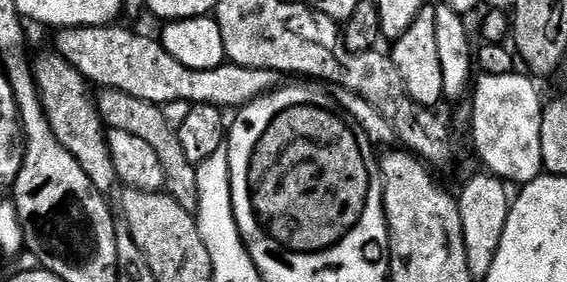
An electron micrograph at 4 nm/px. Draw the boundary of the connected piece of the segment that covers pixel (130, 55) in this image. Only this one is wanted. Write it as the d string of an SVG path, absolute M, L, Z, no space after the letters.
M104 25L101 27L64 27L56 30L54 50L81 77L85 77L88 84L102 89L121 89L121 93L129 93L133 97L141 97L141 101L158 103L160 105L169 101L189 101L192 105L204 103L213 105L220 109L238 109L247 107L255 99L260 99L262 95L269 95L280 86L281 76L277 71L269 69L245 69L245 65L237 65L233 62L222 63L217 69L185 69L177 57L172 57L162 42L158 38L150 39L147 35L138 35L135 31L130 31L127 27L115 27L119 25Z

